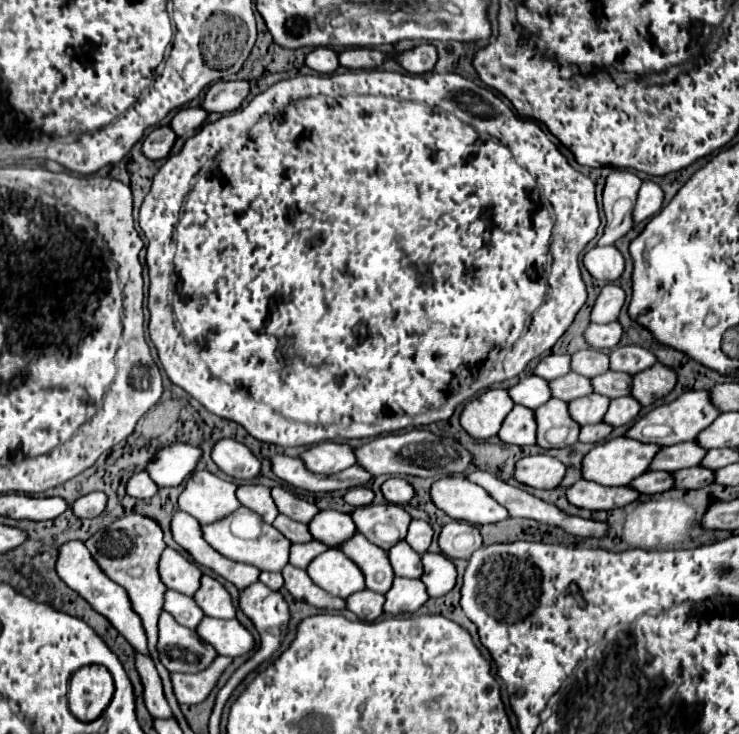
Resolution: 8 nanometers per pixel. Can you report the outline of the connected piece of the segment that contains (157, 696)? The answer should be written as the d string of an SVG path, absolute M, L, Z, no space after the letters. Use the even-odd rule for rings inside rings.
M136 652L136 668L138 668L138 674L144 684L144 702L146 702L148 712L154 718L174 718L174 714L166 702L164 690L162 690L162 680L158 676L158 670L156 670L152 658Z

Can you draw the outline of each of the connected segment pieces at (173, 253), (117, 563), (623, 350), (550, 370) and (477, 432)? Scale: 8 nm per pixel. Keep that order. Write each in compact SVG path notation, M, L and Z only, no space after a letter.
M374 69L349 70L342 74L330 74L330 76L296 76L290 80L282 80L270 86L266 92L258 94L244 108L224 114L216 122L204 124L200 132L188 138L182 150L170 156L166 164L154 176L152 188L142 202L138 224L144 236L148 238L146 264L150 270L150 296L148 296L150 338L158 350L158 358L168 378L176 386L184 388L192 398L196 398L202 406L206 406L216 416L238 422L240 426L246 428L248 434L252 434L260 442L286 448L286 446L312 446L312 444L326 440L347 441L374 438L378 434L388 434L388 432L406 428L424 427L434 422L447 421L454 414L458 404L466 402L479 391L496 382L518 376L528 366L530 360L548 352L558 342L558 338L572 324L578 310L584 306L586 284L582 280L578 260L580 260L580 252L584 250L584 246L598 232L600 214L598 214L598 202L596 202L596 184L588 176L584 176L582 172L570 166L566 156L556 148L554 142L548 140L548 136L542 132L542 128L534 120L520 118L500 96L496 96L488 88L482 88L474 84L472 80L466 80L458 74L434 74L432 72L432 74L416 76L416 74L398 74L398 72Z
M130 514L112 522L106 532L96 532L84 544L88 546L98 566L114 582L126 588L132 606L162 606L168 586L162 584L162 578L158 574L158 558L162 556L162 550L166 550L166 544L162 540L162 528L158 526L158 522L140 514Z
M618 346L610 352L610 370L638 374L650 366L654 366L658 358L650 354L650 350L642 346Z
M548 354L538 362L534 374L542 376L548 382L552 378L560 378L570 372L570 358L572 356L568 356L568 354Z
M488 390L464 406L460 424L474 438L492 438L498 434L506 414L510 414L512 408L514 402L510 402L508 390Z

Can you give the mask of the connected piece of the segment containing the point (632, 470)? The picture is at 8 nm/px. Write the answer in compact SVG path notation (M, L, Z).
M626 436L596 444L582 460L582 476L586 480L604 484L604 486L626 486L630 484L634 478L638 478L640 474L644 474L650 466L650 460L654 460L654 454L658 454L662 446L654 446L654 444L644 444Z

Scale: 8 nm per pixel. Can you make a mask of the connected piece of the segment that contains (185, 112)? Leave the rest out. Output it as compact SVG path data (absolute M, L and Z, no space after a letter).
M182 108L178 114L172 118L170 126L178 136L188 136L196 128L200 128L208 118L208 112L202 108Z

